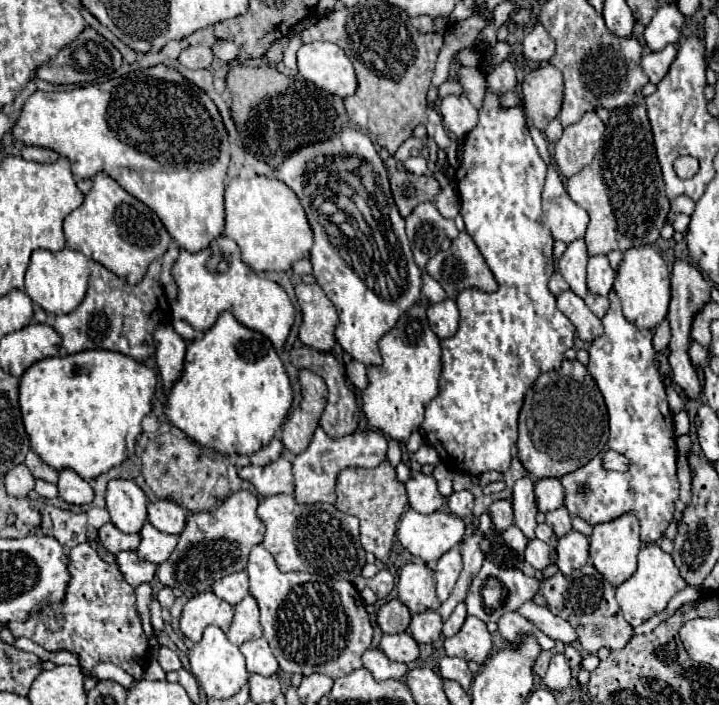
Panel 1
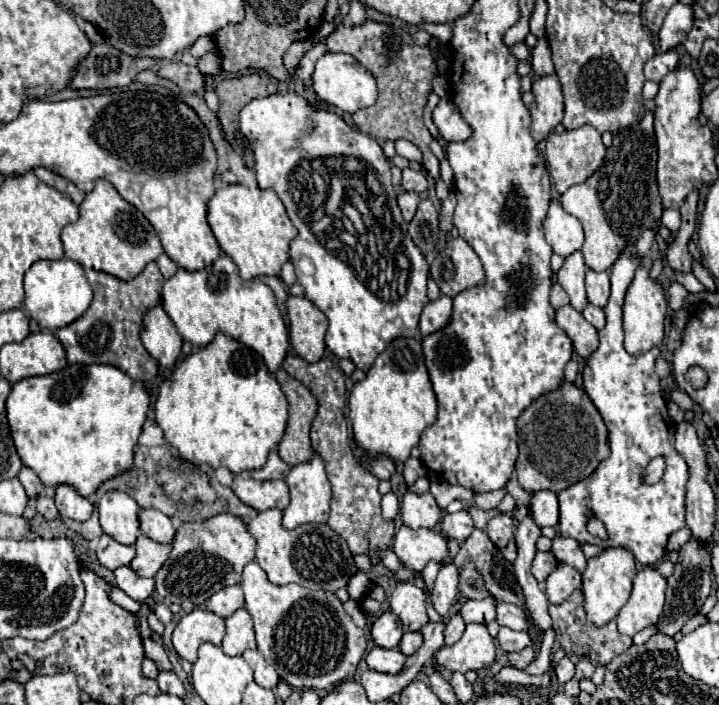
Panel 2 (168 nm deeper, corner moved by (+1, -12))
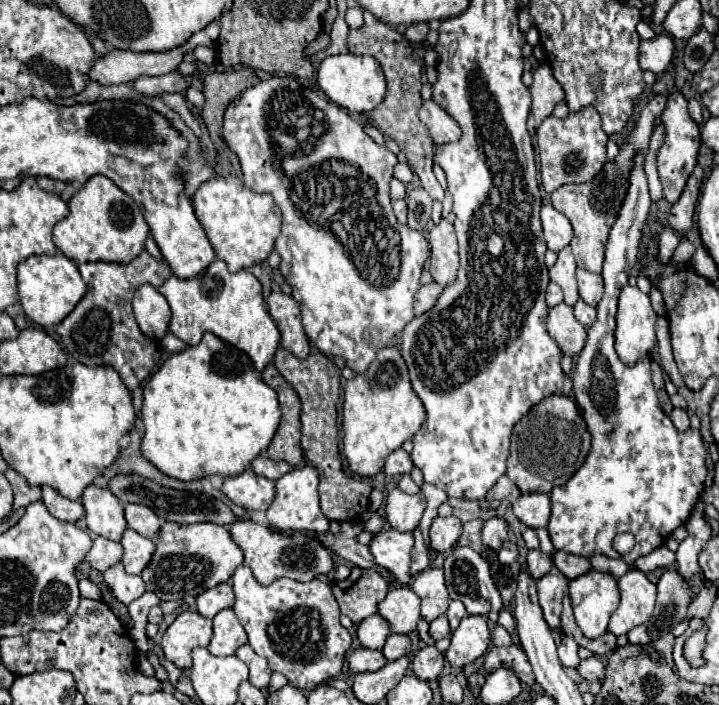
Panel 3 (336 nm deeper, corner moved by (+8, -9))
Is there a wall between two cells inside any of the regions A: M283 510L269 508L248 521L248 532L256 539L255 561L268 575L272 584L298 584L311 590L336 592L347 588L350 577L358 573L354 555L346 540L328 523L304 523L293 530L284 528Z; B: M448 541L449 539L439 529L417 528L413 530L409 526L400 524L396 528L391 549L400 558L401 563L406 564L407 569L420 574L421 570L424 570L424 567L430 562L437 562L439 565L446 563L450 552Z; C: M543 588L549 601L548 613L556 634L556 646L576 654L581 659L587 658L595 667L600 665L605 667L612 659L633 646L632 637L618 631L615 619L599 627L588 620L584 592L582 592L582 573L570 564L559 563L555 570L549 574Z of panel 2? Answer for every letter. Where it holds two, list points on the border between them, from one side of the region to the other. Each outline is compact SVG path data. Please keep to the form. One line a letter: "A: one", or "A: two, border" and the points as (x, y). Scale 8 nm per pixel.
A: one
B: one
C: two, border (581, 589), (576, 589), (562, 603), (549, 603)

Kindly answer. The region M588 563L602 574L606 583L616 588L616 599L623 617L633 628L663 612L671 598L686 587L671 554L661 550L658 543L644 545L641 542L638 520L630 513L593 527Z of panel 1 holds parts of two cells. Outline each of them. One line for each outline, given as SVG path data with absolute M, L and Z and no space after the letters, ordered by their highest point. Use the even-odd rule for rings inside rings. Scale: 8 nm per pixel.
M627 513L620 518L597 524L593 527L593 533L589 538L589 559L588 563L602 574L606 583L613 588L631 578L631 575L638 568L638 555L643 543L640 540L640 527L637 518Z
M656 544L642 545L638 555L638 568L631 578L616 587L616 599L623 617L631 627L636 628L656 614L663 612L668 602L686 587L679 575L678 568L673 563L671 554L665 553Z

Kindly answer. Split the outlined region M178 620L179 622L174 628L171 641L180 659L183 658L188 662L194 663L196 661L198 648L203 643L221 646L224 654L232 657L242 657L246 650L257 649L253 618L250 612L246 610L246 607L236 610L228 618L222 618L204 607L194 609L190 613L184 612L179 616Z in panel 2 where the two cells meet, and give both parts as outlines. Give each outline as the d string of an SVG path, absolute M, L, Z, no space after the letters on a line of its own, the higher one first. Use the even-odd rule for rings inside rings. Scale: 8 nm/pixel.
M204 607L184 612L178 620L171 641L180 659L194 663L198 648L203 643L221 646L225 636L225 618Z
M246 607L225 618L225 636L221 648L224 654L232 657L242 657L246 650L257 649L253 618Z

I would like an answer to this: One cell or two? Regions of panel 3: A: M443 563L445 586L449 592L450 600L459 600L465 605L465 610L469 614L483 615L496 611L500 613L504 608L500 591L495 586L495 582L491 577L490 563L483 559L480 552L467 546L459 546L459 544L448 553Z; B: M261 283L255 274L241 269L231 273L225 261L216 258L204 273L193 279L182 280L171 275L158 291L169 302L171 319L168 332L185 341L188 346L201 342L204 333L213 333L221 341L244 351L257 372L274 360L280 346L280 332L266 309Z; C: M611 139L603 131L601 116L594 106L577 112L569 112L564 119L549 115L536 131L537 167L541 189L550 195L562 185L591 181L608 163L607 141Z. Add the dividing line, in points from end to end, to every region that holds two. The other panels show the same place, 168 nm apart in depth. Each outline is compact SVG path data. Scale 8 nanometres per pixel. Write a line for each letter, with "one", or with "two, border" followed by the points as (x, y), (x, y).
A: one
B: one
C: one

